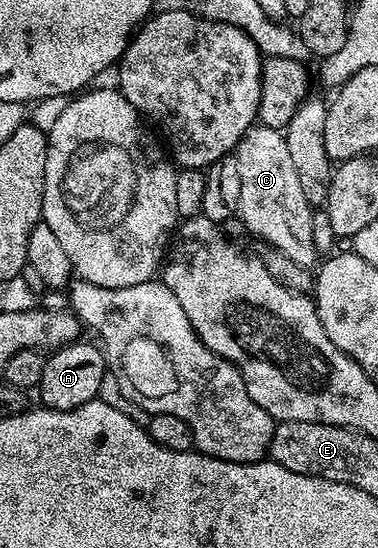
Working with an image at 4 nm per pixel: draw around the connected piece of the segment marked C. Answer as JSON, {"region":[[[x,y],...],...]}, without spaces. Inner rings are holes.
{"region":[[[252,125],[242,136],[237,144],[234,157],[238,164],[238,176],[242,176],[242,196],[240,197],[239,221],[244,221],[244,226],[256,238],[261,238],[265,247],[286,252],[294,264],[302,264],[309,268],[315,267],[318,255],[314,246],[311,218],[314,208],[309,205],[306,196],[302,193],[302,184],[298,181],[298,171],[294,168],[290,151],[286,149],[286,140],[281,131],[262,126]]]}

